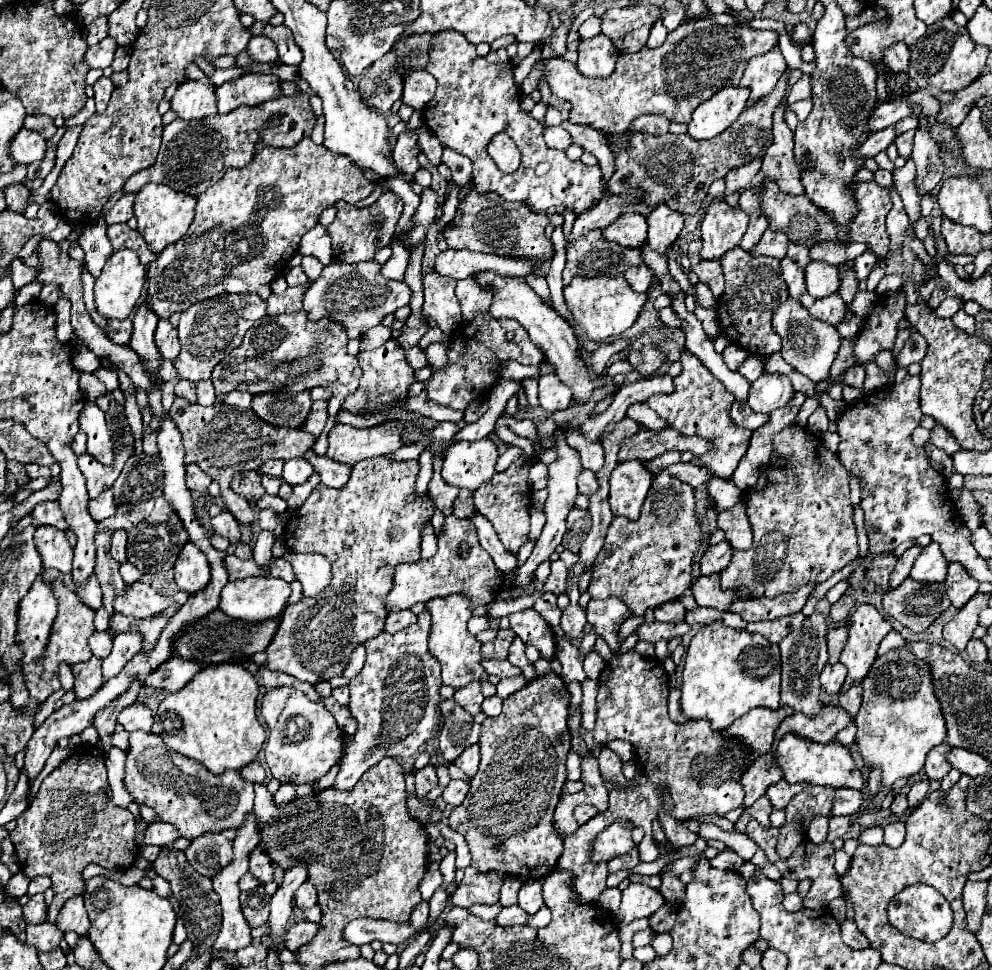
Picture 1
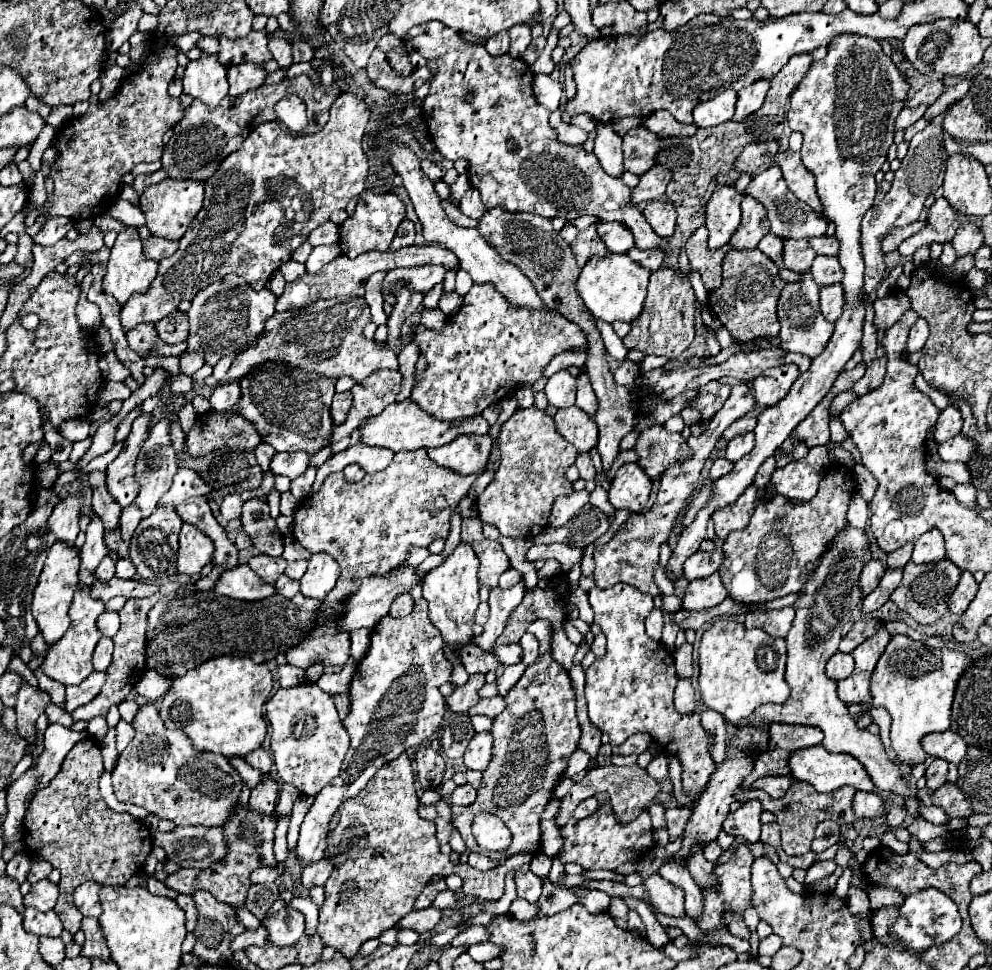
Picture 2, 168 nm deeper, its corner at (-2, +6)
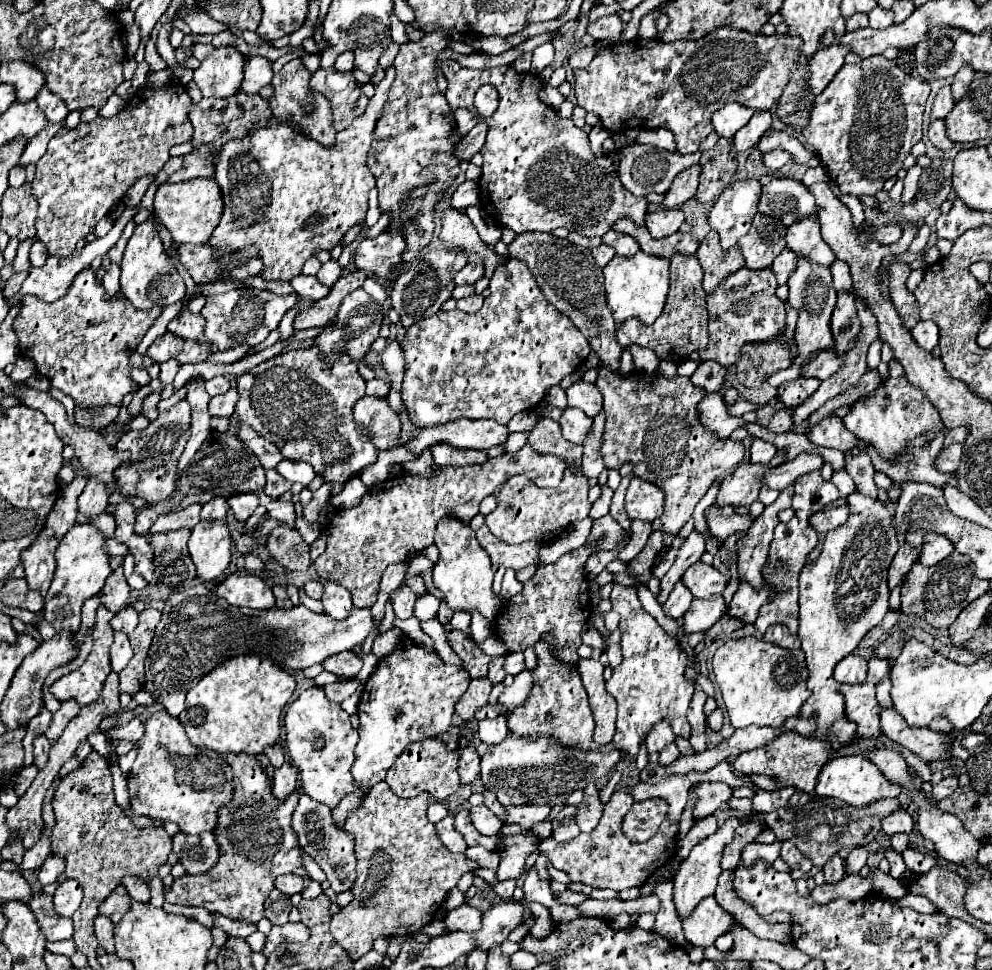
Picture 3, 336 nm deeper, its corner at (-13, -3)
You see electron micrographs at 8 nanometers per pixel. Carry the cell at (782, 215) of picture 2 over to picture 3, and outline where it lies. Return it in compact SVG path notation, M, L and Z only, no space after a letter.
M767 174L761 178L759 212L781 220L789 228L797 220L815 214L815 200L803 182Z

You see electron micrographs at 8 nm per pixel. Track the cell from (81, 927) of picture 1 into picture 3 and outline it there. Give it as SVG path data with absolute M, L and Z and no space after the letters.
M117 886L101 904L99 904L99 914L111 918L113 924L117 924L121 920L121 916L129 910L129 894L125 890L125 886Z

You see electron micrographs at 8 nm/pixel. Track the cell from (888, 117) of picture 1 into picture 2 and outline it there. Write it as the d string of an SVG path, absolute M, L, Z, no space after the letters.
M936 79L930 81L922 87L922 91L916 91L906 99L906 107L916 107L916 105L932 105L940 95L944 93L944 81Z

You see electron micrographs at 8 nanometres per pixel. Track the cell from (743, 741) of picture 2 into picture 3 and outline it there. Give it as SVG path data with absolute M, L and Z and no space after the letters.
M727 818L711 836L701 840L697 844L697 848L693 848L691 854L681 862L681 866L679 866L679 870L675 872L675 878L673 878L673 882L675 882L675 896L673 898L675 898L675 908L677 908L681 918L687 916L697 906L697 902L701 898L715 894L717 878L721 874L721 862L719 860L721 860L723 848L733 840L733 832L739 826L739 822L741 822L739 818Z

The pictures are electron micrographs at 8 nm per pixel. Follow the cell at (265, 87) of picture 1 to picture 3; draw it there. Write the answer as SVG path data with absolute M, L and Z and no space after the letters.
M255 56L255 58L249 58L245 62L245 80L243 80L243 86L241 90L245 94L257 94L263 86L267 86L273 78L273 72L271 72L271 62L267 58L261 58L261 56Z

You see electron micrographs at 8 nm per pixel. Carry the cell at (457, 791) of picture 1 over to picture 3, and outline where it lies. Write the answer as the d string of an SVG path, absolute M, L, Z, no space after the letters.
M473 806L471 808L471 820L473 820L473 826L481 832L481 834L487 834L487 836L493 836L499 832L499 828L503 826L503 822L487 808L487 806Z

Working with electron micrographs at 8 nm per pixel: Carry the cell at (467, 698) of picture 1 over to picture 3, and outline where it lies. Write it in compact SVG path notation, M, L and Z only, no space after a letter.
M485 678L485 680L471 680L467 692L459 698L457 706L455 706L455 712L463 718L463 720L473 720L475 716L475 710L485 706L487 704L487 698L491 694L491 682Z

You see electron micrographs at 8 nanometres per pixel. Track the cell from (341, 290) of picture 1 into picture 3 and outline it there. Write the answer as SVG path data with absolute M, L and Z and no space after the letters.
M481 262L477 264L467 264L465 268L461 268L457 274L455 274L455 286L461 286L461 284L475 284L475 280L483 278L483 272L481 272Z

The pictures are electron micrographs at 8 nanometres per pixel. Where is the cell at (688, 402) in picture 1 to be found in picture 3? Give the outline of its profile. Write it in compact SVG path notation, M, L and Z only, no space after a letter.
M753 438L753 444L751 444L751 458L749 462L751 464L769 464L773 460L773 456L777 454L777 448L761 438Z

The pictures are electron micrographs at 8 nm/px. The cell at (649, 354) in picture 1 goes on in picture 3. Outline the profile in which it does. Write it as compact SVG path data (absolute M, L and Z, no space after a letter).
M673 256L671 260L671 288L667 294L667 304L661 316L645 326L639 320L627 320L617 330L617 342L625 348L629 344L637 344L649 348L657 354L659 360L667 362L685 362L691 352L699 352L709 342L707 332L707 308L705 308L707 292L703 290L703 270L699 266L697 256Z

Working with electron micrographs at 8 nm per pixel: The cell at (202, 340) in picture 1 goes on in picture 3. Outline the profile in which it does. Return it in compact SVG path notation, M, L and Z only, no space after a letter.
M235 288L219 296L209 296L201 316L205 318L205 342L213 350L229 350L237 346L257 346L261 344L281 322L287 310L291 310L297 304L299 296L277 296L269 290L257 290L257 288Z

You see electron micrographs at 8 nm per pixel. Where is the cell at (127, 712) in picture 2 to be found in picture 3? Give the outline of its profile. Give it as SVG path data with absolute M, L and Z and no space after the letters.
M133 718L129 724L125 724L125 726L121 726L121 728L112 728L102 732L111 737L114 747L116 747L119 740L139 742L141 736L143 736L143 732L145 732L145 724L143 724L139 718Z

